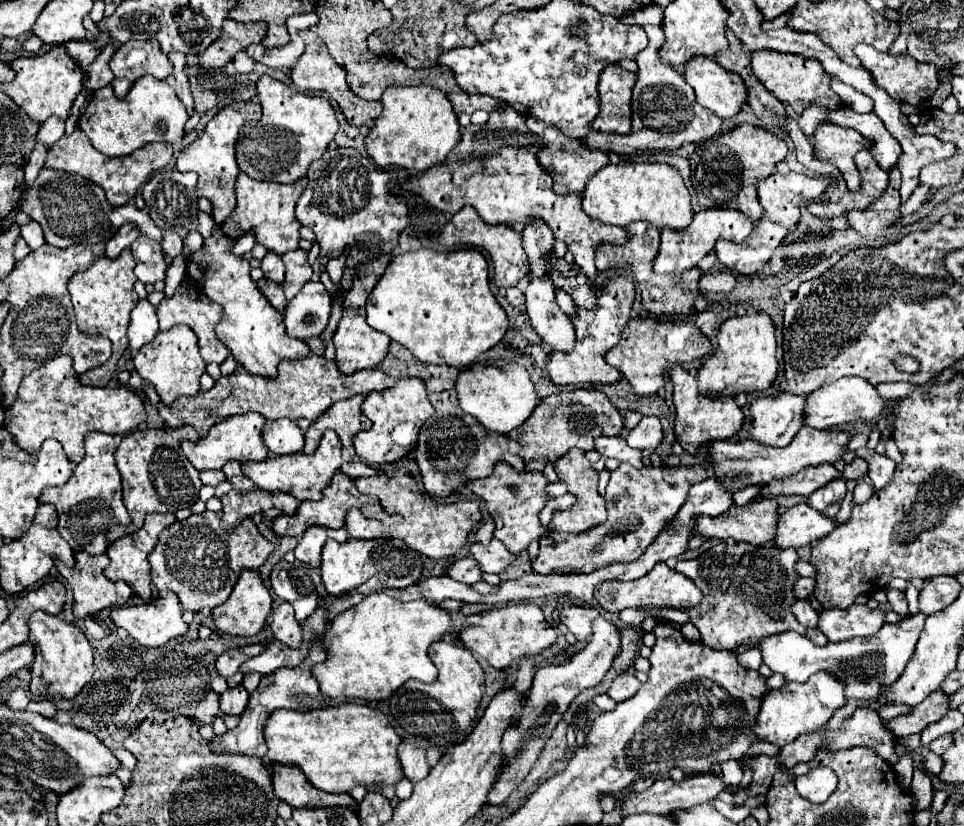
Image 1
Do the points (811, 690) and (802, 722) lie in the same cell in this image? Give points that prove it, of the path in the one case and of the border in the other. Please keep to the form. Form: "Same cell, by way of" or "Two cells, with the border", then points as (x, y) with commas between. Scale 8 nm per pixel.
Same cell, by way of (800, 692)

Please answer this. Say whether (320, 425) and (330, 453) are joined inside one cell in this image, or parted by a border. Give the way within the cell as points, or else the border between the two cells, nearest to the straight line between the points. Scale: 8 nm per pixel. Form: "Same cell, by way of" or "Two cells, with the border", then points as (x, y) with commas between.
Two cells, with the border (302, 452), (307, 454), (314, 453), (322, 440), (323, 434), (328, 429), (332, 429), (332, 431), (337, 433), (343, 448)

